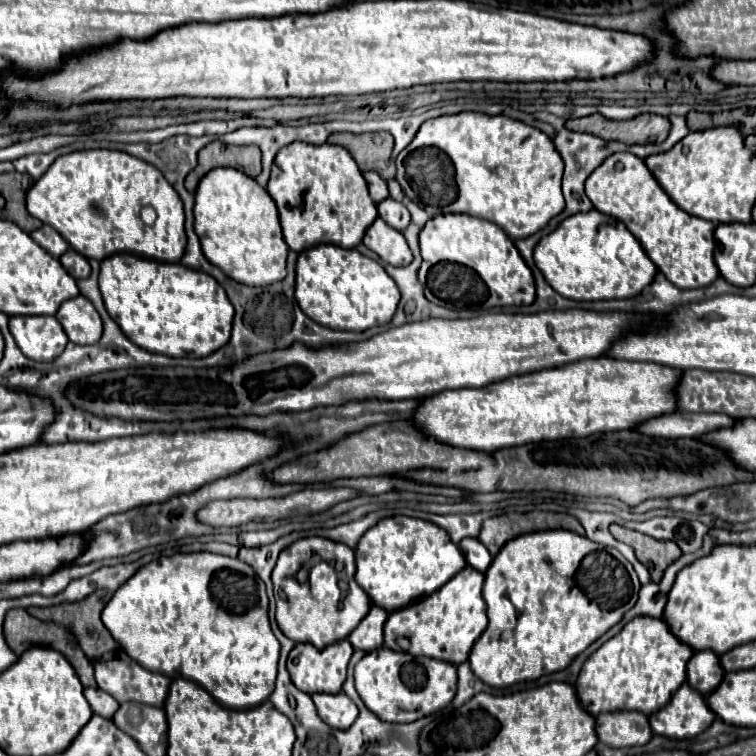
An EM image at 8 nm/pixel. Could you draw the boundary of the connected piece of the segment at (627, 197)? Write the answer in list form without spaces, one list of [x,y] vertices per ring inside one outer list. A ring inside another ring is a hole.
[[[616,152],[586,182],[586,194],[596,210],[618,218],[638,238],[646,254],[678,288],[710,286],[720,274],[714,262],[714,224],[678,208],[652,178],[644,160],[630,152]]]

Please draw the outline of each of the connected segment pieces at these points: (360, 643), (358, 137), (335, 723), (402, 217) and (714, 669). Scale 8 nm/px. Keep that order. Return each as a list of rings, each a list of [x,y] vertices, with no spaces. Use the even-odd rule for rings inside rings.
[[[372,606],[366,618],[358,624],[358,628],[348,636],[350,644],[364,652],[370,652],[382,646],[382,628],[386,618],[388,618],[386,610],[382,610],[380,606]]]
[[[338,132],[330,136],[330,144],[346,148],[358,162],[360,170],[368,172],[368,170],[376,170],[376,166],[380,164],[390,162],[394,138],[388,132],[372,132],[372,134]]]
[[[312,694],[318,716],[332,728],[350,728],[358,716],[356,704],[344,694]]]
[[[386,198],[378,204],[378,214],[396,230],[404,230],[410,224],[410,212],[406,210],[406,206],[392,198]]]
[[[712,650],[694,652],[694,656],[688,662],[688,684],[700,690],[702,694],[712,692],[724,676],[724,670],[720,666],[720,656]]]

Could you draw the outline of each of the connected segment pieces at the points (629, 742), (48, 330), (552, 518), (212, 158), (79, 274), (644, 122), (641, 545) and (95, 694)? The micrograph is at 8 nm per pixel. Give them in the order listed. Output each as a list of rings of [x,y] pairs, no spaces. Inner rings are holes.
[[[606,712],[596,716],[600,742],[610,748],[644,746],[652,738],[648,716],[642,712]]]
[[[12,316],[10,332],[18,348],[40,362],[58,358],[68,344],[68,336],[54,316]]]
[[[508,512],[502,516],[494,516],[484,520],[480,540],[482,544],[490,550],[492,556],[498,554],[498,550],[512,538],[528,532],[538,532],[538,530],[556,530],[564,528],[576,534],[584,534],[582,524],[570,516],[570,514],[556,514],[556,512],[528,512],[528,514],[516,514]]]
[[[214,140],[200,150],[198,166],[186,176],[186,188],[196,192],[202,176],[218,166],[238,168],[250,178],[256,178],[262,172],[262,152],[258,146],[228,146],[220,140]]]
[[[68,250],[66,254],[62,254],[60,262],[70,272],[70,276],[76,278],[76,280],[90,276],[90,264],[88,264],[88,260],[82,254],[78,254],[76,250]]]
[[[602,114],[586,118],[574,118],[566,122],[568,130],[598,134],[606,140],[618,140],[626,144],[656,144],[664,142],[670,132],[670,120],[656,114],[642,114],[632,120],[608,120]]]
[[[612,524],[610,532],[612,532],[612,536],[616,540],[626,542],[628,546],[634,548],[636,558],[648,568],[648,572],[652,576],[652,582],[660,582],[664,570],[674,560],[678,560],[680,554],[682,554],[678,544],[674,544],[674,542],[660,542],[660,540],[654,540],[654,538],[650,538],[646,534],[626,530],[626,528],[618,526],[618,524]]]
[[[84,688],[84,696],[90,702],[94,714],[100,714],[104,718],[112,718],[120,706],[110,694],[106,694],[104,690],[98,690],[98,688]]]

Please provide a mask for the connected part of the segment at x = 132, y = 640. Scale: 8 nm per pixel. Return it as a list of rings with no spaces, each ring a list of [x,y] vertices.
[[[196,552],[152,560],[116,590],[102,610],[102,622],[138,664],[168,678],[188,678],[226,708],[254,708],[266,702],[274,690],[280,642],[268,622],[268,596],[252,566],[238,558]]]

